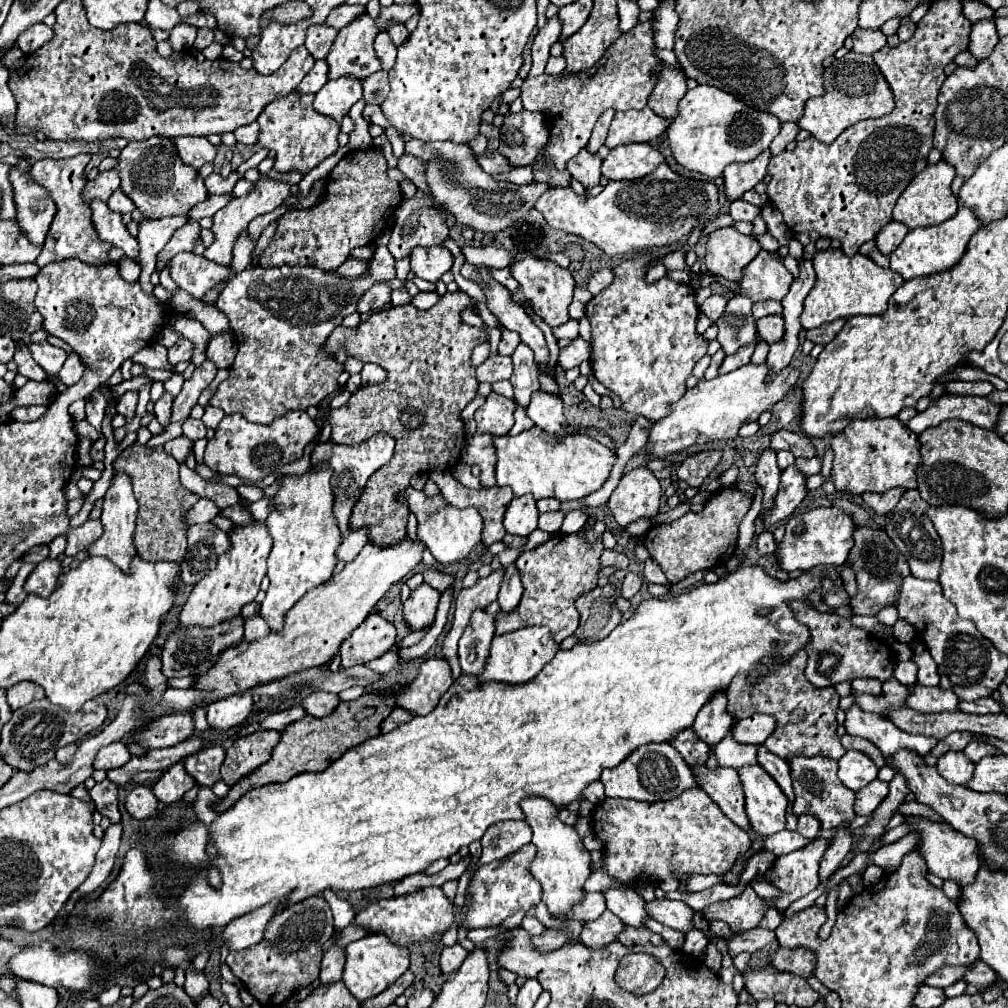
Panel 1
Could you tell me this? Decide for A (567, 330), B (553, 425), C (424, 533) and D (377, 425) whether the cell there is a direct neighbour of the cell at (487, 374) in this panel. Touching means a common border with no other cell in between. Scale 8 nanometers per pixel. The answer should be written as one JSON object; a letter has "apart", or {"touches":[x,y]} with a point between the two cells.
{"A":"apart","B":"apart","C":"apart","D":{"touches":[475,376]}}

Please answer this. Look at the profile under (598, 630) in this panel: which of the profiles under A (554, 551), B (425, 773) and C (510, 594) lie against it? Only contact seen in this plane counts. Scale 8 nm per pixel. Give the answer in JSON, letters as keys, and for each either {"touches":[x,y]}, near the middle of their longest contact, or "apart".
{"A":{"touches":[577,609]},"B":{"touches":[599,639]},"C":"apart"}

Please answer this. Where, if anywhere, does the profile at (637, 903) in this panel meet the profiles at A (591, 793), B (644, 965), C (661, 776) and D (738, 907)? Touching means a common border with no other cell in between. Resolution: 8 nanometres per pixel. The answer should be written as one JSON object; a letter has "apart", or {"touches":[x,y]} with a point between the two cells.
{"A":"apart","B":"apart","C":"apart","D":"apart"}

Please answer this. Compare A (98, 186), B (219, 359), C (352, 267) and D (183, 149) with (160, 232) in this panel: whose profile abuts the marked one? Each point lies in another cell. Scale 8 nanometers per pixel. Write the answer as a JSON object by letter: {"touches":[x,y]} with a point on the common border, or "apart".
{"A":"apart","B":"apart","C":"apart","D":"apart"}

